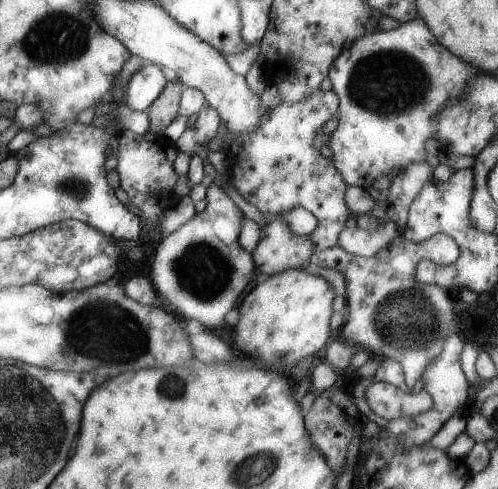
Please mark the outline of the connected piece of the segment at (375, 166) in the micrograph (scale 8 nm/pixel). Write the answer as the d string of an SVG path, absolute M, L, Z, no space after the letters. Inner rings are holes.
M417 16L414 20L403 23L395 30L377 30L372 34L365 34L360 40L355 40L351 48L341 52L329 68L329 77L332 82L331 90L338 96L339 107L337 108L335 120L331 124L331 142L328 145L334 154L331 159L337 169L342 173L347 184L350 186L361 186L363 189L368 190L378 180L378 176L392 174L392 178L394 178L394 176L400 174L400 170L404 166L408 166L412 162L424 162L426 156L430 156L430 148L426 148L426 144L430 144L430 140L434 140L434 136L437 134L436 130L439 129L437 116L441 115L441 112L445 111L446 107L455 105L461 99L461 96L466 94L465 88L467 84L476 76L478 74L476 74L476 68L474 66L468 66L464 60L458 60L458 56L452 56L450 50L446 50L444 46L440 46L436 42L434 34L430 32L429 25L425 23L425 20L422 20L421 16Z

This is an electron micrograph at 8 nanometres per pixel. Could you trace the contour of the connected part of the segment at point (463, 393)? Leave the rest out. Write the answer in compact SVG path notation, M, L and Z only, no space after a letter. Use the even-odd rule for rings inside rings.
M458 333L452 334L450 338L445 340L445 346L442 352L434 358L433 363L424 370L422 379L426 382L426 391L430 393L433 400L433 407L425 413L414 415L413 417L399 418L399 419L385 419L376 415L368 404L367 398L364 397L366 387L380 382L380 380L386 380L388 378L396 378L398 370L402 370L402 365L399 362L383 359L378 365L374 376L370 378L360 378L352 389L352 398L355 405L359 408L359 411L364 416L366 421L376 422L381 428L385 428L389 433L397 436L404 445L407 447L415 446L422 447L424 444L428 444L430 439L444 426L444 423L459 409L465 410L468 406L469 395L471 394L471 384L466 379L466 374L462 371L460 365L460 354L464 350L464 341L462 336L458 336ZM432 386L431 389L429 387Z

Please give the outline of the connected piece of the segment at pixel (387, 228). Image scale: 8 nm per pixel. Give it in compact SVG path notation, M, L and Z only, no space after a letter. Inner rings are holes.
M390 219L377 228L346 227L341 232L337 245L359 257L376 257L382 249L388 248L400 231L397 223Z

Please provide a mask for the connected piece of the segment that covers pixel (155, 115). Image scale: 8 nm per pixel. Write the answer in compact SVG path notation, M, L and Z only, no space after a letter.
M168 81L161 95L147 108L149 110L149 130L163 134L164 129L180 114L181 96L185 86L178 81Z

